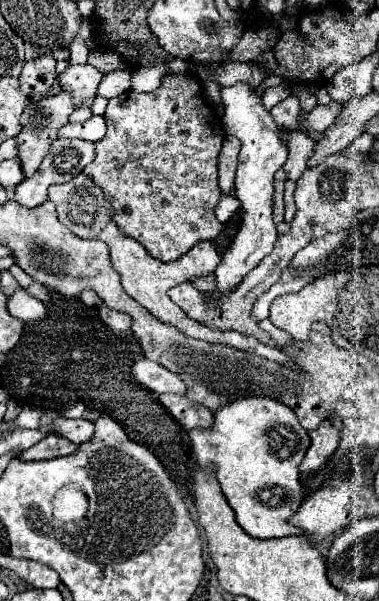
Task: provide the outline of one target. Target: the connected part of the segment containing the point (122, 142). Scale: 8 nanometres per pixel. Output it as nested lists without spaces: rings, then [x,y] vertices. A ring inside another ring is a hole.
[[[191,71],[181,75],[165,75],[161,87],[151,93],[127,91],[109,99],[107,133],[95,143],[97,157],[83,169],[97,187],[105,193],[105,203],[113,209],[113,221],[127,235],[139,241],[147,253],[159,261],[175,261],[185,255],[195,243],[211,241],[221,231],[215,219],[219,201],[217,157],[223,143],[223,129],[211,111],[199,77]]]

